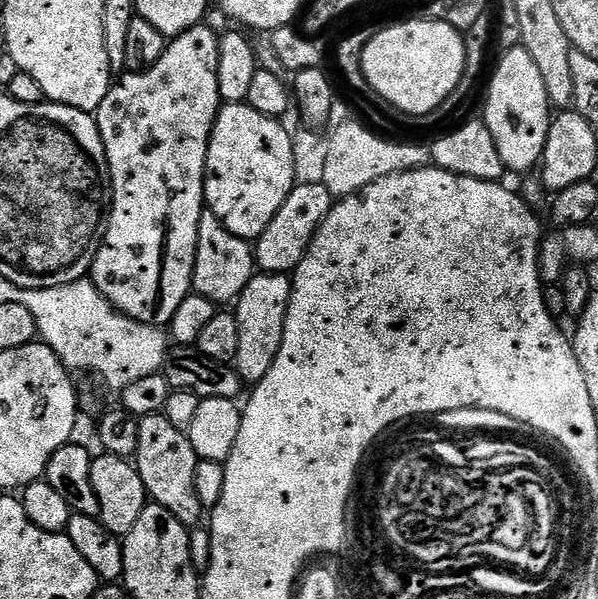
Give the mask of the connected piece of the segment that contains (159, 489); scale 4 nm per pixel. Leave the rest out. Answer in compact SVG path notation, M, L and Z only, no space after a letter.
M144 415L139 419L139 436L133 462L139 468L139 476L145 485L150 502L161 505L177 517L189 529L200 526L199 518L204 518L205 509L197 501L193 485L193 473L197 473L199 459L195 456L193 445L187 439L187 432L173 429L166 415Z

